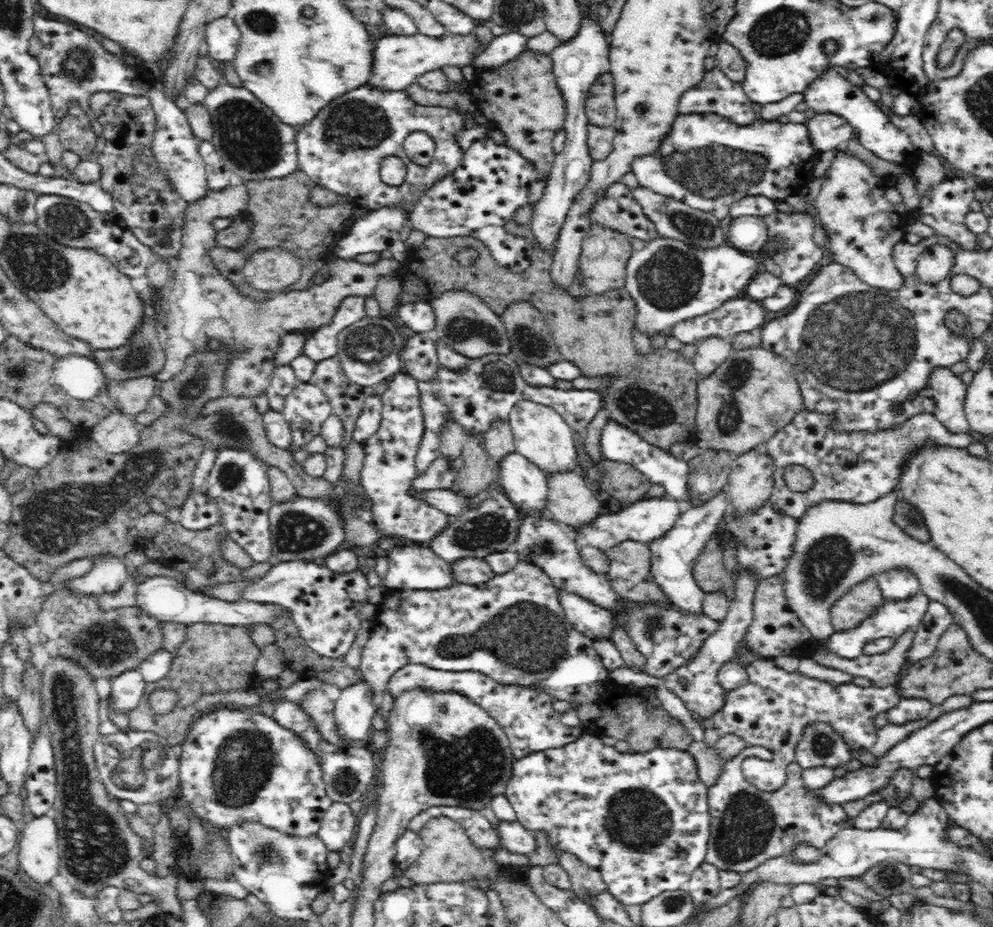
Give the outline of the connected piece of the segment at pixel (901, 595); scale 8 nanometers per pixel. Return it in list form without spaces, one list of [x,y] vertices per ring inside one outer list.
[[[908,571],[883,572],[874,578],[886,601],[904,602],[921,594],[918,579]]]

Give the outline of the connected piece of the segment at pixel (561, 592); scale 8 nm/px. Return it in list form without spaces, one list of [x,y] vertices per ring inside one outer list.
[[[557,588],[558,603],[566,615],[566,620],[587,637],[608,636],[617,620],[609,609],[594,604],[591,600],[570,592],[565,588]]]

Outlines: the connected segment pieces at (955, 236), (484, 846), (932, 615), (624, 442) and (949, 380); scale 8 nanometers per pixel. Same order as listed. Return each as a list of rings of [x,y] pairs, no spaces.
[[[944,180],[936,184],[925,201],[922,201],[917,214],[922,214],[924,224],[931,226],[937,235],[948,238],[964,249],[973,250],[977,247],[977,236],[967,227],[966,216],[970,214],[970,205],[976,200],[975,186],[965,180]]]
[[[434,806],[422,811],[409,822],[409,828],[420,832],[435,818],[446,817],[460,825],[470,839],[470,845],[480,851],[494,852],[501,846],[501,838],[479,810],[454,806]]]
[[[930,600],[924,616],[920,618],[914,640],[905,653],[905,661],[913,664],[931,658],[936,652],[940,637],[954,624],[955,618],[944,603]]]
[[[612,420],[603,428],[600,444],[603,449],[603,459],[628,464],[640,471],[650,481],[650,484],[664,487],[666,497],[679,502],[686,500],[686,486],[690,469],[686,461],[676,458],[668,449],[661,449],[646,442],[633,430]]]
[[[950,365],[930,368],[925,387],[918,392],[934,401],[933,415],[952,432],[969,432],[964,412],[966,393],[966,384],[950,370]]]

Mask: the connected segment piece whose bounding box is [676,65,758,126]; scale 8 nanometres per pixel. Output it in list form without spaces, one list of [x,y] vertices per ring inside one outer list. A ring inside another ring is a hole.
[[[717,65],[711,70],[704,70],[700,82],[684,90],[676,102],[676,112],[680,115],[714,114],[728,119],[740,126],[748,126],[758,120],[758,114],[752,109],[752,101],[743,89],[742,83],[730,80]]]

